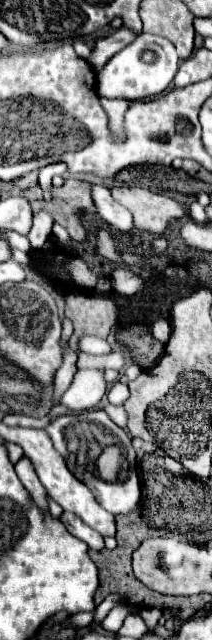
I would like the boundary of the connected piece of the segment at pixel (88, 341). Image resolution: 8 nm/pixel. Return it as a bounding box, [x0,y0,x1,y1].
[79,335,111,355]

